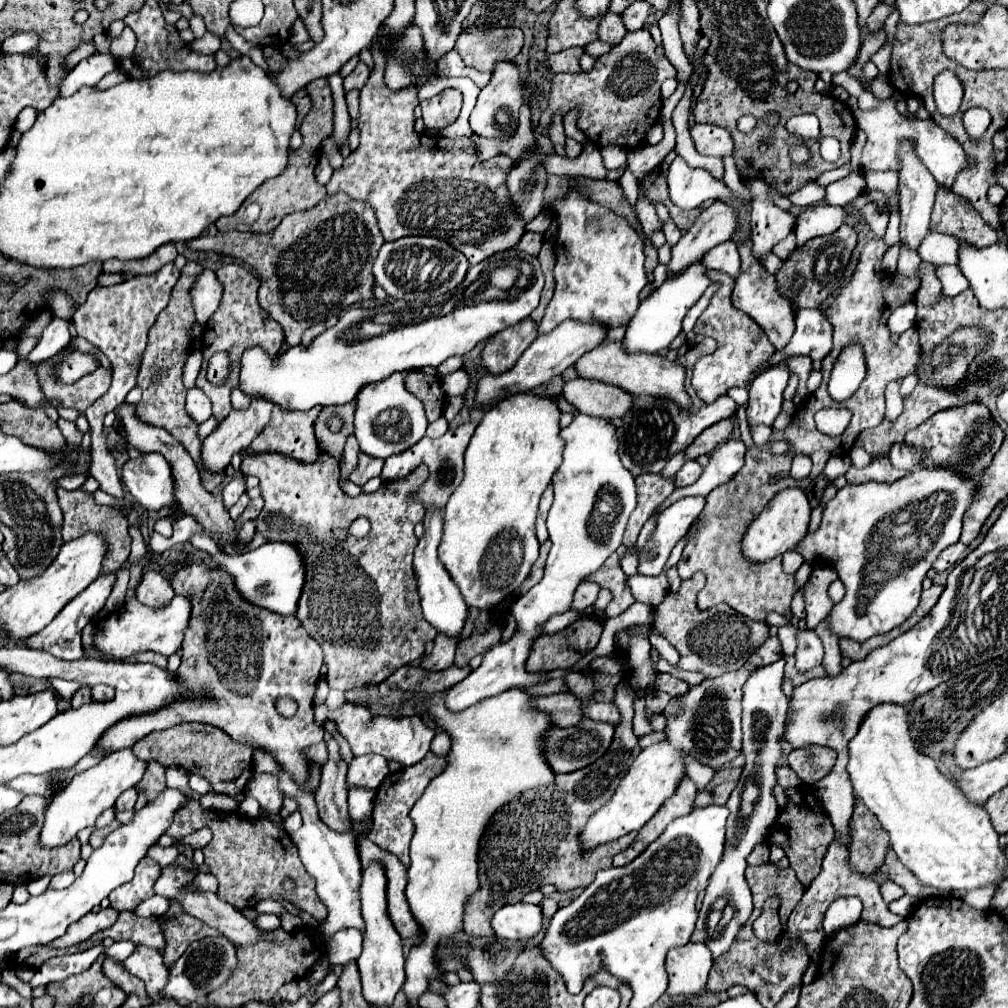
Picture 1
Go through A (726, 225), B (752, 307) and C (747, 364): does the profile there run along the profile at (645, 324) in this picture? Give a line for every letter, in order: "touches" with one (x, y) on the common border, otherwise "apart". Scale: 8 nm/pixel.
A: touches (685, 267)
B: apart
C: touches (708, 276)

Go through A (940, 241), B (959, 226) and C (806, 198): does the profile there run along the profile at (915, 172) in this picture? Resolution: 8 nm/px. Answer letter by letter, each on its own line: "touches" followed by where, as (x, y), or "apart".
A: touches (922, 240)
B: touches (931, 209)
C: apart

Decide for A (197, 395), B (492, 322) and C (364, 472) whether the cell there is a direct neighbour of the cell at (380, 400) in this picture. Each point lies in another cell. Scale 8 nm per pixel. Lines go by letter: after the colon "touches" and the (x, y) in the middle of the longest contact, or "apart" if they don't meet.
A: apart
B: touches (381, 379)
C: touches (372, 455)

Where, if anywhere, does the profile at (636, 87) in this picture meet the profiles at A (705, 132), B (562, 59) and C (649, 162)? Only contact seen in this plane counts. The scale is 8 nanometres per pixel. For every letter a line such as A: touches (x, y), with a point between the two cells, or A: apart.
A: apart
B: touches (568, 72)
C: touches (636, 147)

